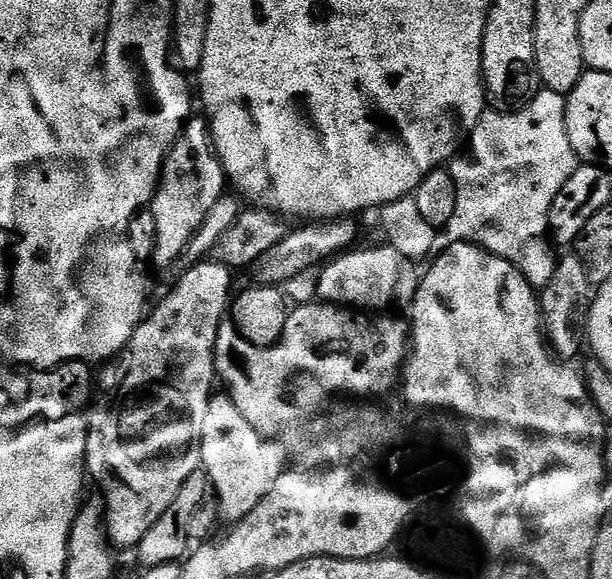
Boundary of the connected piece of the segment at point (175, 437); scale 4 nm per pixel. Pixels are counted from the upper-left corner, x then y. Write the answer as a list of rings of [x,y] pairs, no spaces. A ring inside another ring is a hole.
[[[205,261],[195,263],[192,267],[183,268],[180,274],[182,274],[180,280],[169,289],[168,296],[153,311],[151,308],[145,314],[136,327],[134,337],[130,337],[130,341],[120,350],[120,354],[101,370],[105,371],[100,375],[100,392],[97,395],[95,392],[94,402],[86,415],[88,436],[86,437],[84,465],[91,482],[93,479],[100,486],[101,493],[104,494],[104,503],[102,502],[104,530],[108,536],[109,544],[116,549],[119,549],[119,547],[134,549],[137,547],[142,541],[142,537],[146,537],[146,533],[150,533],[150,529],[154,529],[158,517],[162,517],[162,513],[166,513],[176,506],[178,489],[182,489],[186,477],[190,477],[190,473],[201,470],[202,425],[206,418],[208,401],[214,394],[212,382],[215,384],[218,379],[216,374],[216,338],[221,323],[225,322],[226,316],[229,314],[230,304],[234,298],[234,290],[232,291],[232,275],[234,275],[234,271],[233,268],[227,267],[224,263]]]

